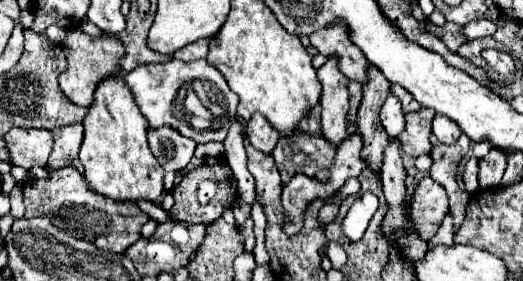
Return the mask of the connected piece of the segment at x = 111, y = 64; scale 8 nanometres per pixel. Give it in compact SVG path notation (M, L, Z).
M79 27L71 29L65 39L61 41L61 45L65 47L65 57L67 57L67 69L59 75L61 77L61 91L77 105L81 107L89 107L93 103L93 95L95 95L95 87L99 85L99 81L107 75L119 73L119 59L123 57L123 45L119 39L115 37L89 37L85 35Z

